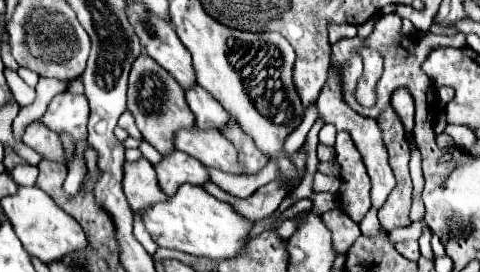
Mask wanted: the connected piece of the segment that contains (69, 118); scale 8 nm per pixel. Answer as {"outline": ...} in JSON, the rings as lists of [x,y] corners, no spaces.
{"outline":[[[61,91],[51,99],[45,115],[37,119],[47,129],[55,131],[57,135],[67,133],[77,145],[79,141],[87,139],[87,119],[89,119],[89,105],[85,95],[75,95],[69,91]]]}

